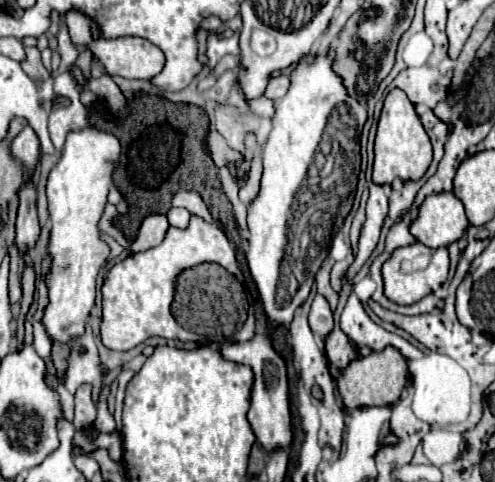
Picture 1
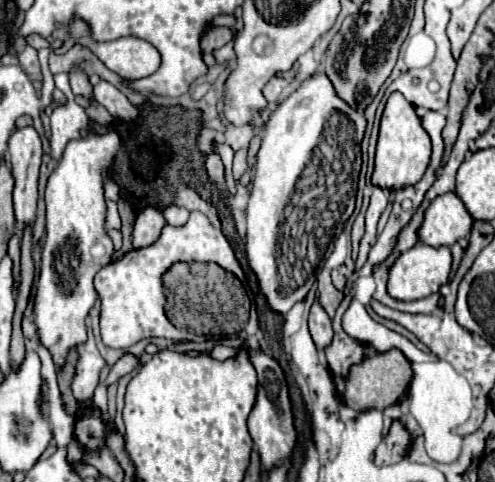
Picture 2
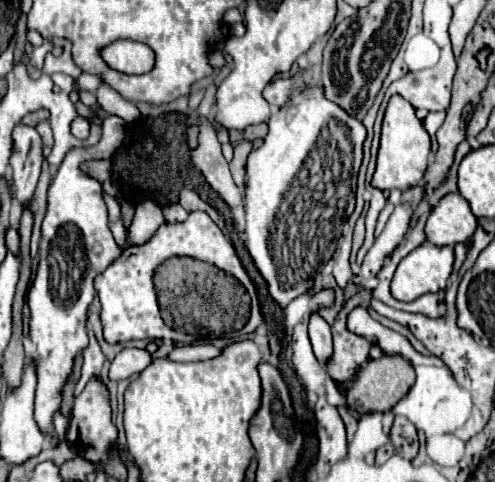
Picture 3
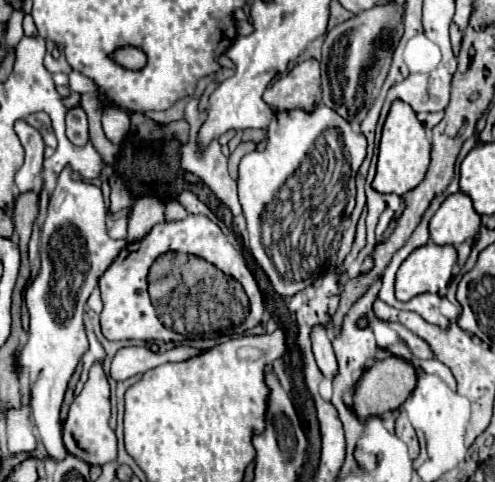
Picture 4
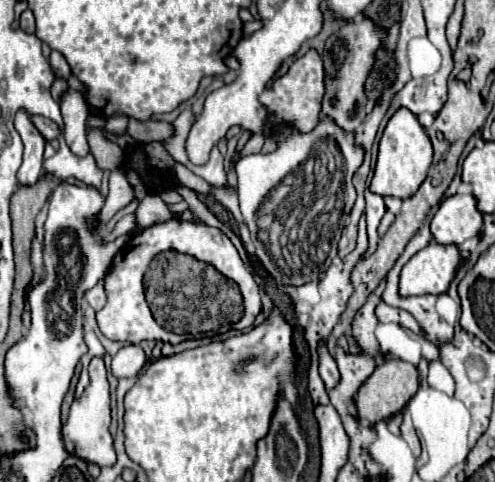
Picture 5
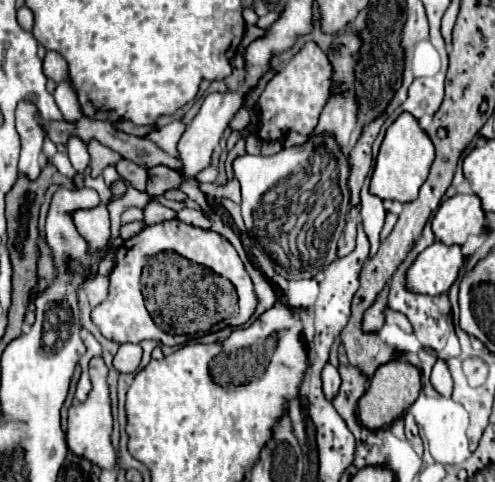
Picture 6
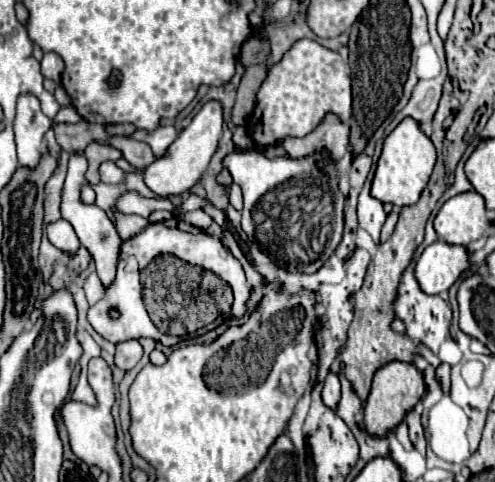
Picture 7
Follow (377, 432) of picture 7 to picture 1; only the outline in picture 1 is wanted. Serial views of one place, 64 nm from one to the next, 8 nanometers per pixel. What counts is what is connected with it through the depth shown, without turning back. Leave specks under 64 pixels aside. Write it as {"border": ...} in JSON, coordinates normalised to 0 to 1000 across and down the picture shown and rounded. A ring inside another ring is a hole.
{"border":[[[780,718],[768,730],[747,730],[743,739],[727,739],[711,747],[711,755],[703,755],[703,763],[687,772],[679,801],[691,838],[703,851],[715,851],[731,842],[792,842],[808,826],[820,793],[824,793],[820,743],[800,722]]]}

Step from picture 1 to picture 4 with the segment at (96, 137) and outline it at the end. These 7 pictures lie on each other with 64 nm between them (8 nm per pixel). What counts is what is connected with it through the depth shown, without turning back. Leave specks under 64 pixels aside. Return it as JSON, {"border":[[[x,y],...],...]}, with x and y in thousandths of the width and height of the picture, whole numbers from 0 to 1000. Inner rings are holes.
{"border":[[[214,224],[208,232],[206,266],[226,299],[244,299],[263,266],[263,245],[236,224]],[[129,349],[113,373],[113,390],[101,407],[97,448],[85,469],[85,494],[81,494],[81,535],[85,556],[73,573],[73,581],[53,602],[53,635],[61,647],[61,685],[57,685],[57,714],[32,730],[36,772],[48,763],[57,768],[57,801],[65,822],[65,859],[77,888],[81,909],[89,913],[89,929],[101,950],[125,954],[137,938],[125,917],[125,884],[121,884],[121,838],[133,813],[133,797],[166,743],[166,734],[178,726],[178,705],[170,689],[170,635],[186,610],[186,602],[198,589],[198,577],[210,568],[210,560],[226,548],[226,539],[242,527],[242,519],[255,510],[255,502],[234,502],[218,490],[214,477],[214,423],[206,415],[206,398],[198,386],[170,378],[170,373],[145,373],[145,353]]]}

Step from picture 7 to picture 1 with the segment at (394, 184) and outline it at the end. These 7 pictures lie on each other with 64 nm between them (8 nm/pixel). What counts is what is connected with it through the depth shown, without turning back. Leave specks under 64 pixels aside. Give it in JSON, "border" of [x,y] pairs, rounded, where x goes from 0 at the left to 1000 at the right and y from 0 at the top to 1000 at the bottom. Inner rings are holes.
{"border":[[[796,183],[776,207],[776,224],[764,249],[760,299],[756,299],[756,357],[752,373],[760,382],[788,382],[800,369],[808,373],[848,373],[873,336],[873,299],[869,286],[844,249],[836,216],[824,207],[820,191]]]}

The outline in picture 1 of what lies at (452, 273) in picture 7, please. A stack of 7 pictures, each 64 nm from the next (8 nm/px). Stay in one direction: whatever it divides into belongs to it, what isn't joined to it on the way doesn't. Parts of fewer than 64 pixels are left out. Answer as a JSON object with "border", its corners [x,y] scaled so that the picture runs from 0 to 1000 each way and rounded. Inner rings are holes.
{"border":[[[836,502],[832,510],[820,510],[820,515],[800,515],[792,523],[792,531],[776,544],[772,552],[772,577],[776,577],[776,614],[808,635],[824,635],[824,631],[836,631],[840,622],[853,622],[861,610],[869,610],[877,598],[885,598],[889,589],[901,585],[901,573],[905,573],[905,519],[901,515],[885,515],[875,519],[848,506],[848,502]],[[844,527],[869,527],[873,539],[869,539],[869,552],[861,560],[848,560],[848,564],[832,564],[832,568],[808,568],[808,544],[816,535],[836,535]]]}

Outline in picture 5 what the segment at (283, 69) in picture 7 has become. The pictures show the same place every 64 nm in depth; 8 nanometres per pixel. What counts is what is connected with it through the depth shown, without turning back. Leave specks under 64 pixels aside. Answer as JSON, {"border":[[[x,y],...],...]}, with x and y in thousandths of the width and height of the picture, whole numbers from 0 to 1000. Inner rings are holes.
{"border":[[[622,104],[610,120],[602,120],[586,145],[549,170],[545,183],[537,183],[525,195],[525,212],[541,224],[549,249],[558,257],[566,253],[582,253],[602,261],[610,274],[626,274],[646,241],[646,216],[651,216],[651,199],[655,199],[655,137],[651,137],[651,120],[634,108]]]}

